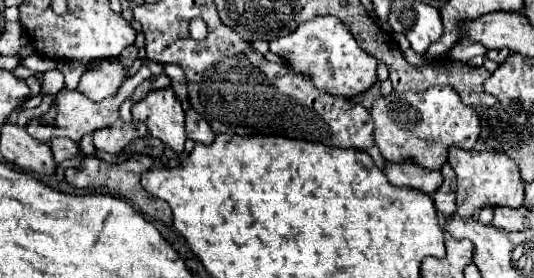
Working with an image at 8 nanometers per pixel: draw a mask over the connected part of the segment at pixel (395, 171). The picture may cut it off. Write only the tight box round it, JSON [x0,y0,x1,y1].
[384,159,442,195]

